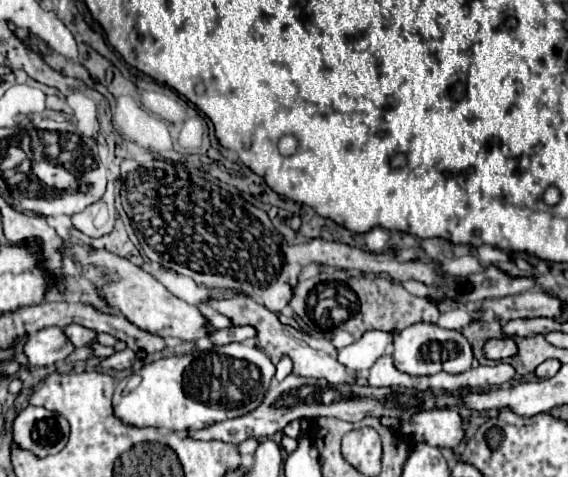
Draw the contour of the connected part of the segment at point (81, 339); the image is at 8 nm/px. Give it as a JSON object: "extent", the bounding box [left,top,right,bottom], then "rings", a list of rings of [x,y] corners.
{"extent":[64,325,96,347],"rings":[[[68,325],[68,327],[64,327],[64,333],[68,335],[68,339],[74,343],[74,347],[88,347],[88,345],[92,345],[94,343],[94,339],[96,339],[96,331],[92,331],[92,329],[86,329],[86,327],[82,327],[82,325]]]}

